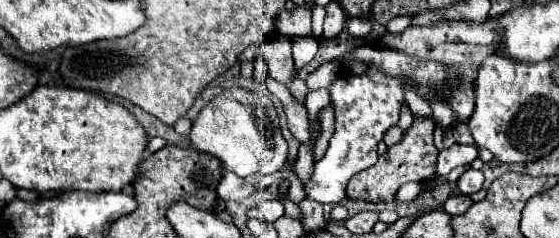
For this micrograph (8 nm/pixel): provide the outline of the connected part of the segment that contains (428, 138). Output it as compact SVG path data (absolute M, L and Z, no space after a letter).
M415 116L411 128L403 132L403 138L395 146L389 146L387 152L383 156L379 156L379 160L377 160L375 166L357 172L349 180L349 184L347 184L347 198L351 198L351 200L363 200L363 202L373 202L373 204L381 204L381 202L390 203L396 200L395 194L403 184L433 180L437 176L435 168L437 168L437 154L439 154L439 150L433 144L433 132L435 132L435 120L433 118L417 118Z

